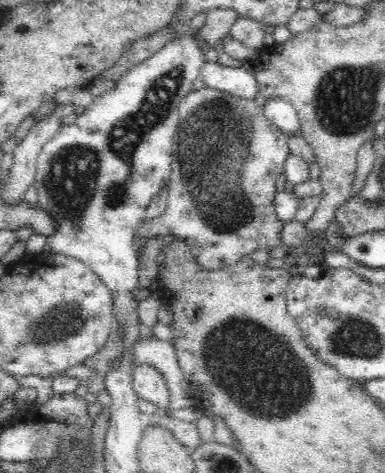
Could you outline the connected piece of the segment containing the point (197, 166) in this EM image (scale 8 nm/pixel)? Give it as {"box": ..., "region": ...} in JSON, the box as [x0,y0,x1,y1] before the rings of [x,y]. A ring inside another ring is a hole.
{"box":[138,87,289,271],"region":[[[203,87],[200,90],[192,90],[188,92],[182,99],[177,110],[179,120],[177,120],[177,132],[176,138],[173,144],[173,150],[171,152],[171,172],[169,174],[168,182],[168,205],[165,212],[158,217],[152,219],[146,219],[145,222],[138,228],[138,232],[143,236],[144,240],[157,235],[173,234],[177,239],[184,240],[188,245],[195,261],[203,267],[205,270],[215,271],[221,268],[226,268],[236,264],[241,257],[251,256],[255,250],[269,248],[277,248],[281,246],[281,226],[283,221],[277,219],[275,215],[275,209],[273,209],[273,198],[277,194],[275,190],[275,180],[283,173],[283,164],[285,164],[285,158],[289,154],[289,148],[287,147],[286,135],[280,128],[277,128],[274,124],[271,124],[261,110],[261,106],[257,105],[253,99],[245,99],[238,96],[227,94],[213,88]]]}

